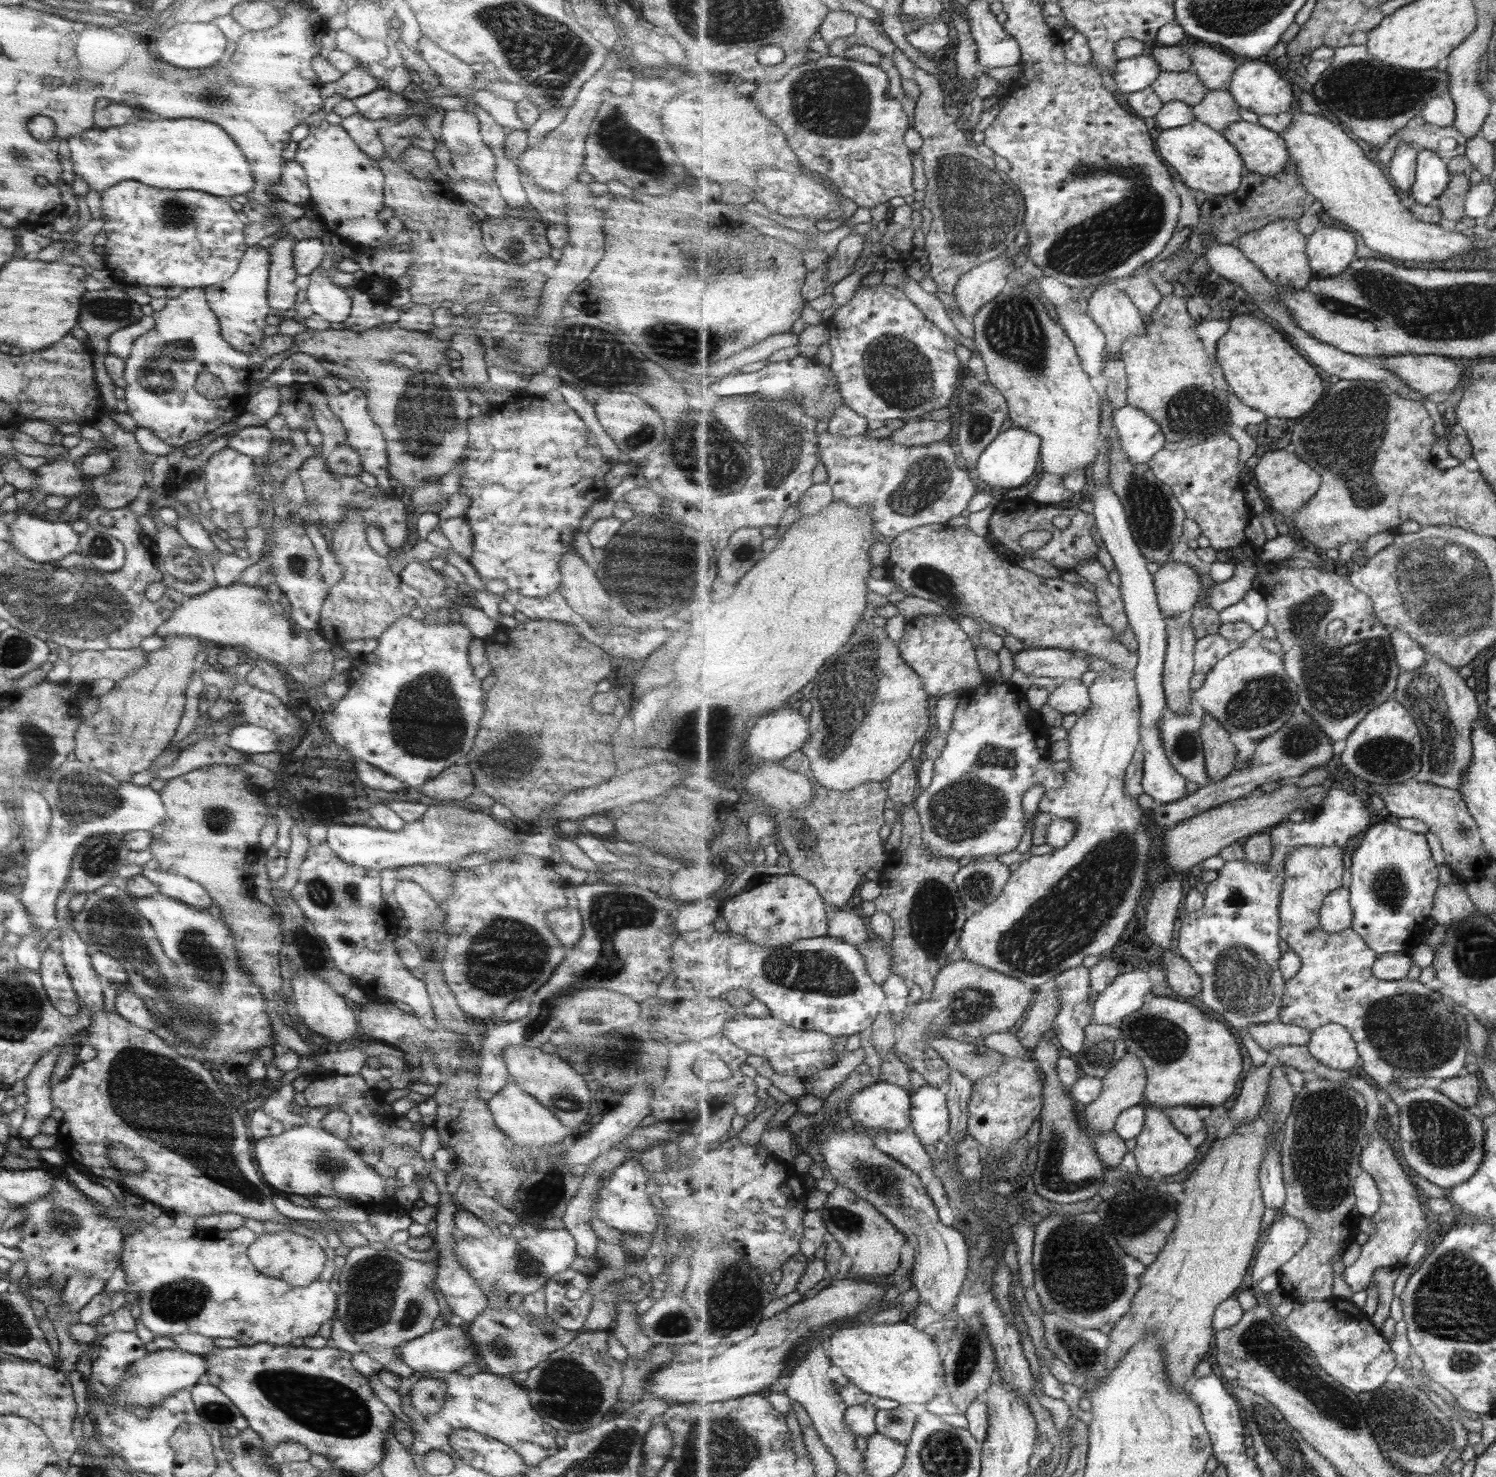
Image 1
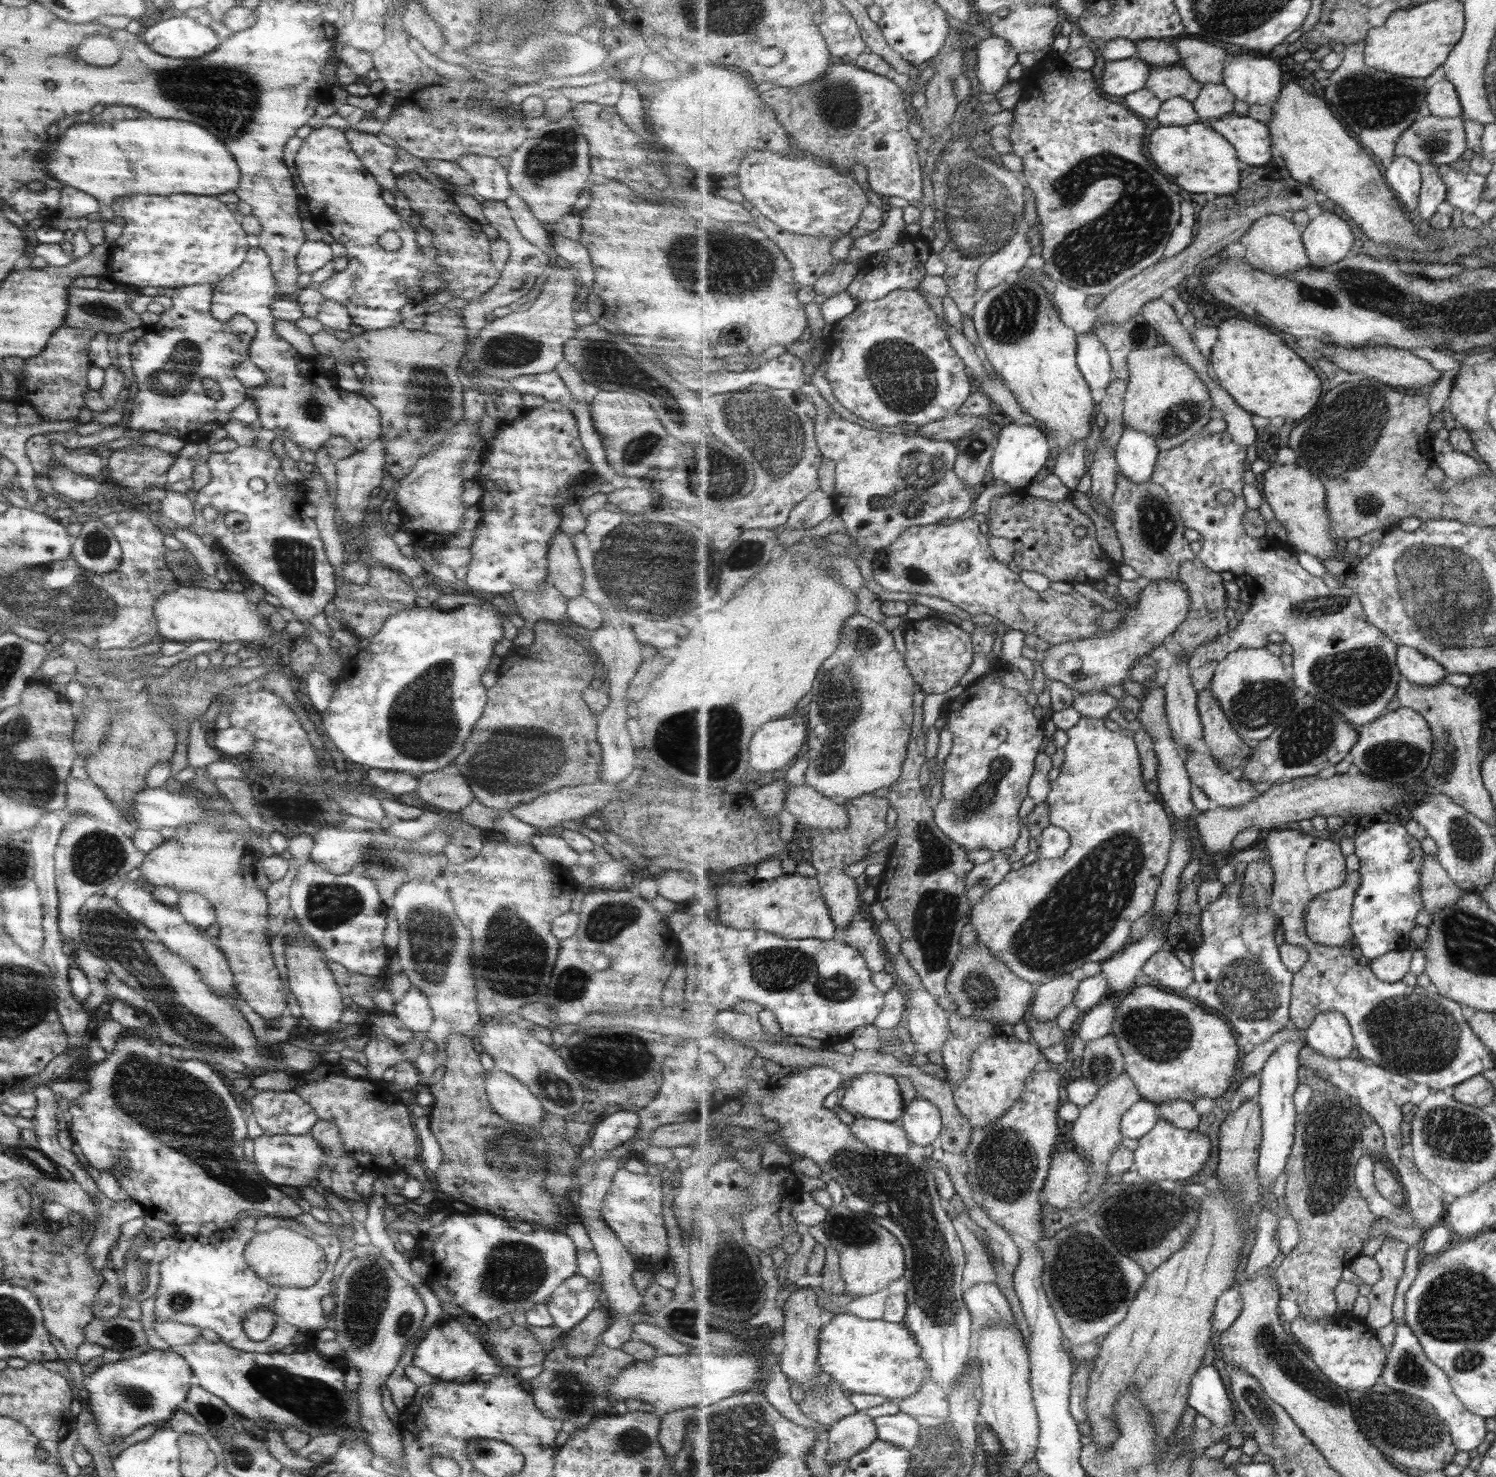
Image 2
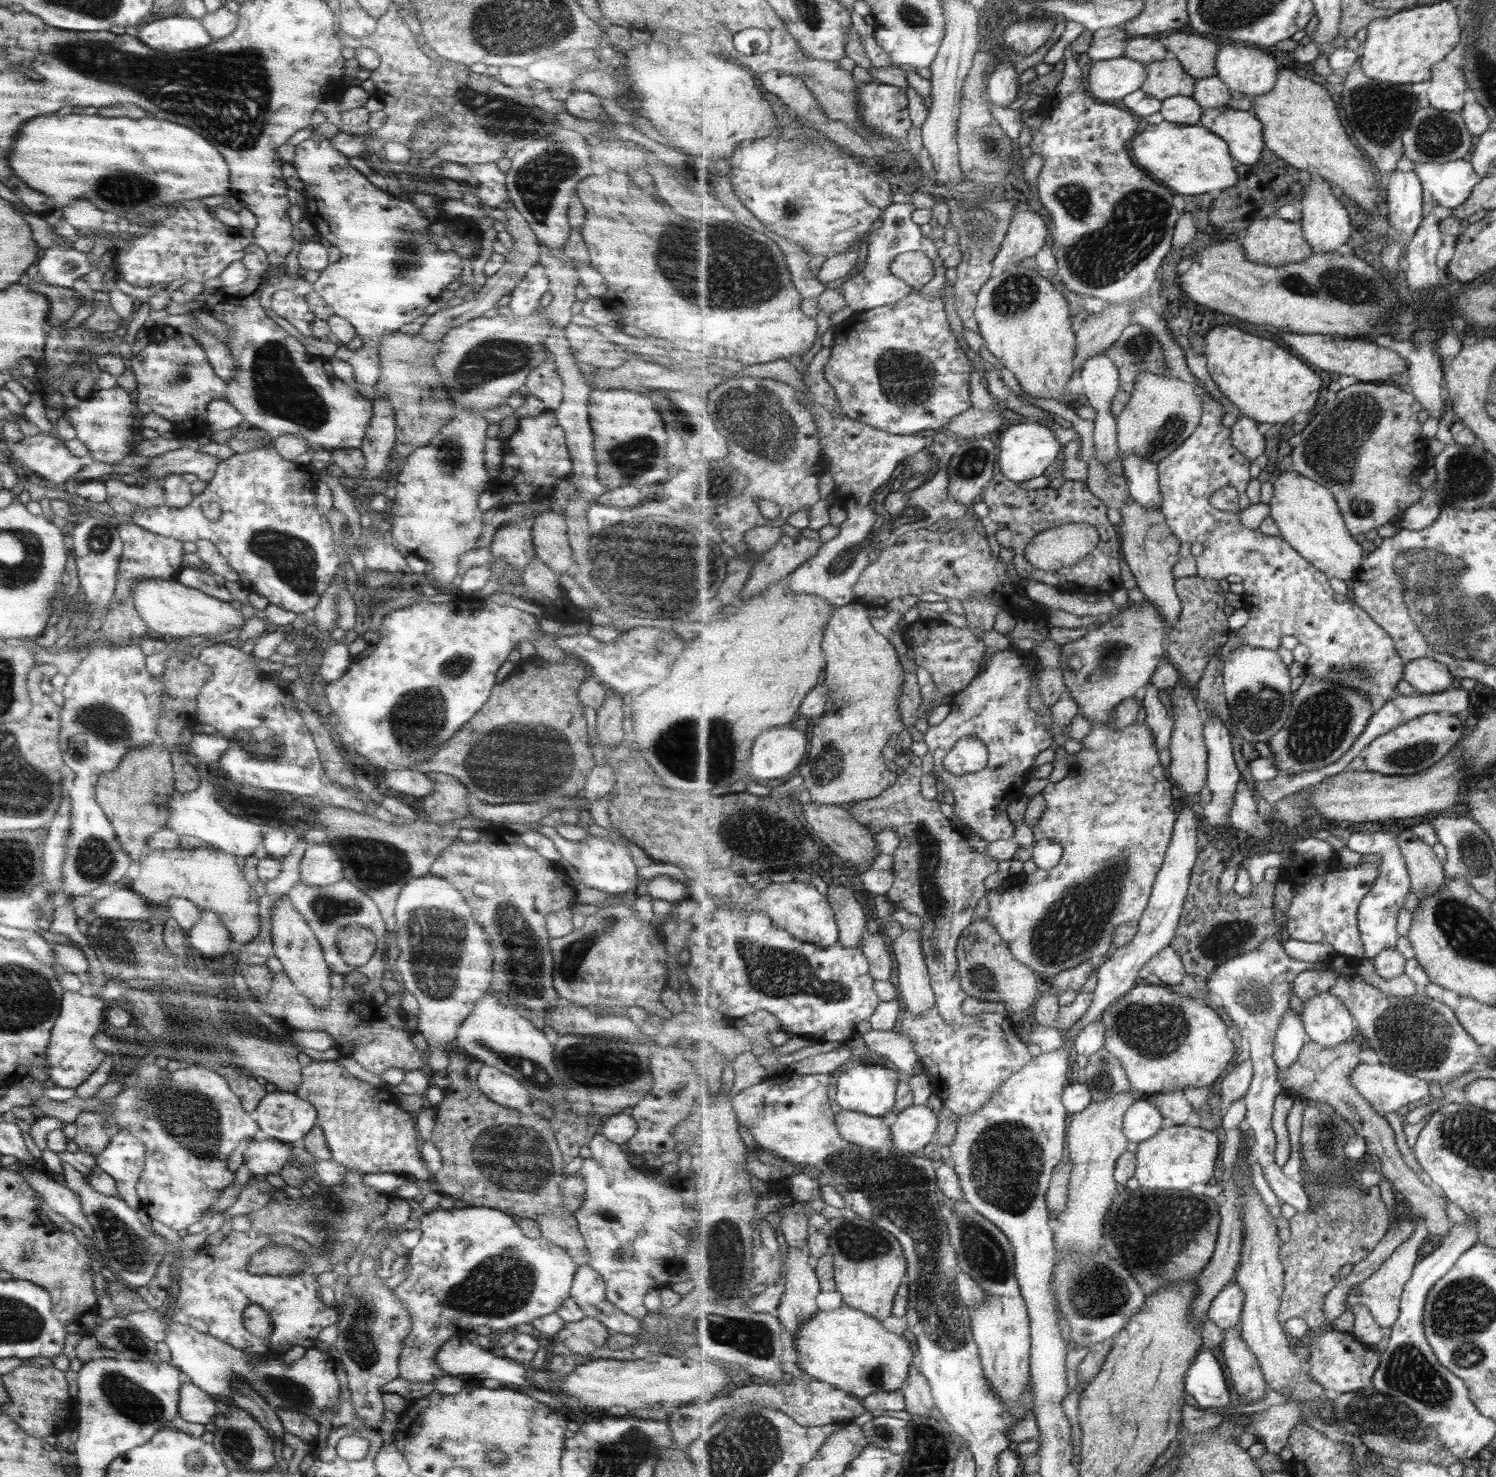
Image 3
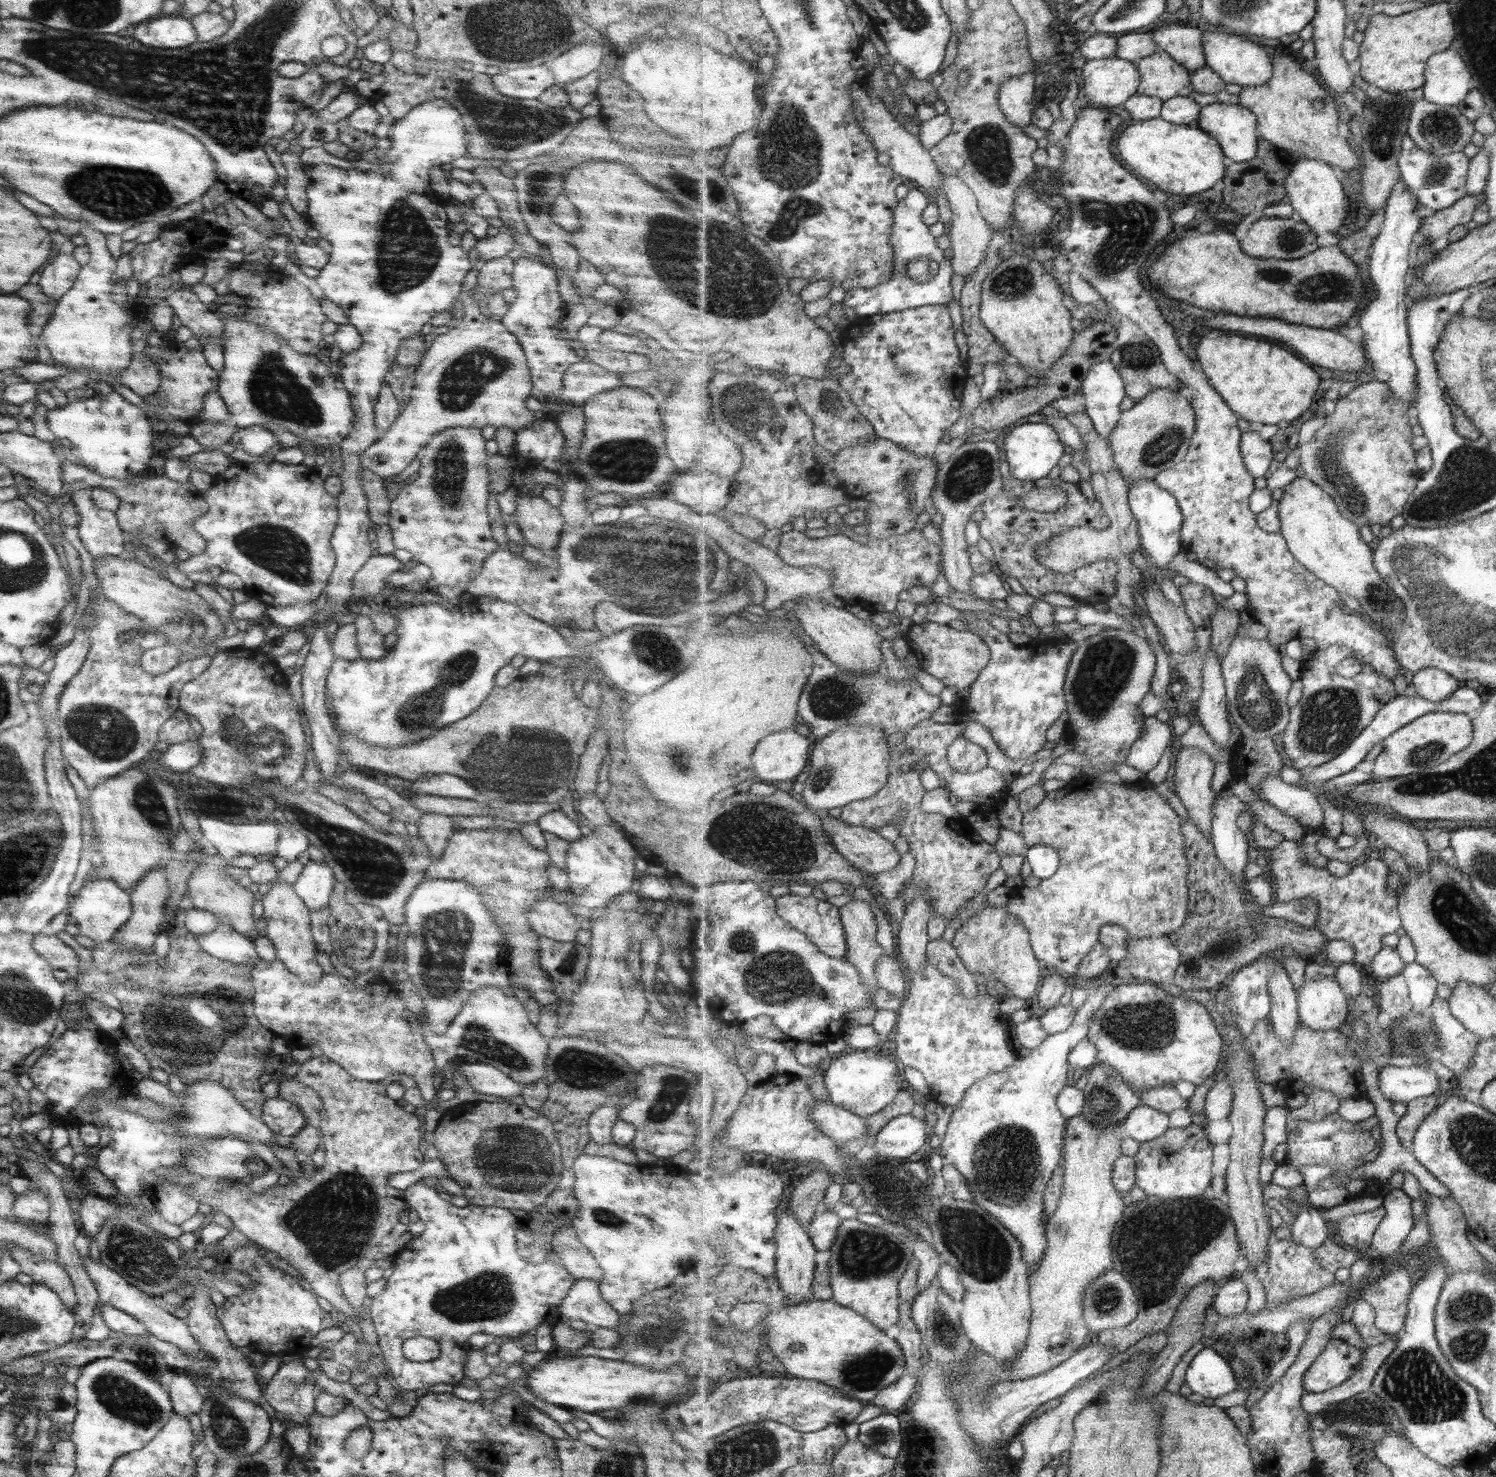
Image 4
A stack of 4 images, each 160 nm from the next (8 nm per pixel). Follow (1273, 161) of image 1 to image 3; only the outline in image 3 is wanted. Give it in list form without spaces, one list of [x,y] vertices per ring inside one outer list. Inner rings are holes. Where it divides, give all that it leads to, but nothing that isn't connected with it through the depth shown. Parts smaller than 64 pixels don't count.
[[[1230,106],[1205,108],[1201,125],[1226,140],[1231,154],[1241,164],[1255,164],[1261,160],[1266,139],[1263,123],[1255,112],[1235,110]]]

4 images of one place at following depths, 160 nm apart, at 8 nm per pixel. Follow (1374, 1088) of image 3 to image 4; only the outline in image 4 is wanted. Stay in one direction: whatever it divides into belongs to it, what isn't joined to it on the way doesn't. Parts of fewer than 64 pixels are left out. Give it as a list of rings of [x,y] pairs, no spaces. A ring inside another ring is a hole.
[[[1387,1065],[1380,1069],[1380,1091],[1391,1102],[1411,1102],[1417,1098],[1431,1096],[1439,1090],[1439,1078],[1427,1066],[1410,1067]]]

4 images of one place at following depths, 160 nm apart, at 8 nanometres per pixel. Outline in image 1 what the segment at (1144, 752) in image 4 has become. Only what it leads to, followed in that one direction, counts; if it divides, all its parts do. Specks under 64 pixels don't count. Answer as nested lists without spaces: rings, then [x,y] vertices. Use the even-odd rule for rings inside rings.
[[[1114,666],[1111,674],[1094,680],[1090,695],[1091,706],[1081,713],[1078,723],[1067,736],[1071,767],[1065,771],[1066,785],[1047,790],[1039,802],[1039,810],[1055,818],[1074,820],[1078,824],[1075,838],[1065,848],[1021,861],[1000,896],[990,906],[968,918],[959,938],[958,947],[965,954],[965,960],[1009,974],[1033,988],[1052,984],[1058,974],[1083,965],[1087,956],[1111,954],[1111,949],[1135,916],[1135,908],[1139,906],[1140,896],[1149,882],[1147,870],[1151,870],[1153,864],[1151,852],[1155,840],[1149,832],[1147,812],[1139,808],[1137,796],[1126,793],[1127,769],[1142,740],[1142,704],[1135,669]]]

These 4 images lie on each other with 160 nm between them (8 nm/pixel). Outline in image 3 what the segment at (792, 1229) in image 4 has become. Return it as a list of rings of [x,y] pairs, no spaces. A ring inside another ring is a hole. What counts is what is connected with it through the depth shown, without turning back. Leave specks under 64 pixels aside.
[[[788,1246],[783,1262],[786,1289],[776,1315],[792,1335],[793,1348],[799,1328],[820,1311],[817,1308],[817,1296],[821,1294],[822,1286],[817,1271],[809,1266],[809,1256],[807,1249]]]

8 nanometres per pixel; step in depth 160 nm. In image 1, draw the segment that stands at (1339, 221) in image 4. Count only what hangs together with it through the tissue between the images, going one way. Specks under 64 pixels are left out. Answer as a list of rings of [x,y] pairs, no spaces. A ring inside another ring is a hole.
[[[1325,224],[1308,237],[1306,253],[1315,276],[1333,278],[1357,259],[1357,240],[1353,232]]]

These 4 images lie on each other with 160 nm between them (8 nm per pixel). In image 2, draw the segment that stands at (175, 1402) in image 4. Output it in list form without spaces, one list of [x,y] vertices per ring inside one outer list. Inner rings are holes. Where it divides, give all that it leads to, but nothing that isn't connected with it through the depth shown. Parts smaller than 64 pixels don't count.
[[[198,1387],[187,1390],[181,1408],[195,1422],[220,1435],[238,1418],[223,1401]]]

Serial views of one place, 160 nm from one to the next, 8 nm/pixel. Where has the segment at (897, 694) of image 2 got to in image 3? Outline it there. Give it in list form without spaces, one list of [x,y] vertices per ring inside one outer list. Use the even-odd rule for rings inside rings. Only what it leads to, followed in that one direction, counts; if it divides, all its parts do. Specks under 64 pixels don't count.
[[[859,602],[836,607],[834,614],[832,614],[832,617],[828,620],[828,624],[826,625],[822,645],[826,650],[826,655],[828,656],[828,663],[826,666],[827,672],[825,672],[825,676],[823,676],[823,678],[825,678],[827,686],[831,686],[831,702],[833,702],[833,708],[831,708],[831,710],[827,710],[827,714],[825,714],[823,718],[819,718],[819,720],[815,722],[815,726],[813,726],[813,730],[811,730],[808,756],[802,765],[797,768],[797,772],[803,776],[804,782],[802,786],[805,787],[811,794],[811,800],[826,805],[839,805],[843,804],[843,802],[857,802],[878,797],[887,789],[890,789],[891,786],[893,786],[898,780],[898,774],[895,773],[892,765],[883,758],[883,750],[885,750],[885,746],[887,746],[887,744],[892,744],[893,740],[891,739],[891,736],[893,736],[893,734],[899,735],[907,729],[906,724],[903,722],[902,714],[899,712],[899,699],[901,693],[904,691],[903,685],[905,685],[906,670],[903,669],[903,666],[901,666],[899,654],[897,654],[895,646],[889,642],[889,636],[880,633],[873,626],[868,607]]]

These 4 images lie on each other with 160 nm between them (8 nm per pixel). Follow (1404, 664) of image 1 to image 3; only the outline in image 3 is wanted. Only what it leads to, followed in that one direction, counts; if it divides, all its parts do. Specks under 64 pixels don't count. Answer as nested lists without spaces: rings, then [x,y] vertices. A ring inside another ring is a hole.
[[[1431,657],[1406,662],[1404,680],[1425,695],[1446,692],[1457,685],[1457,678],[1449,667]]]

